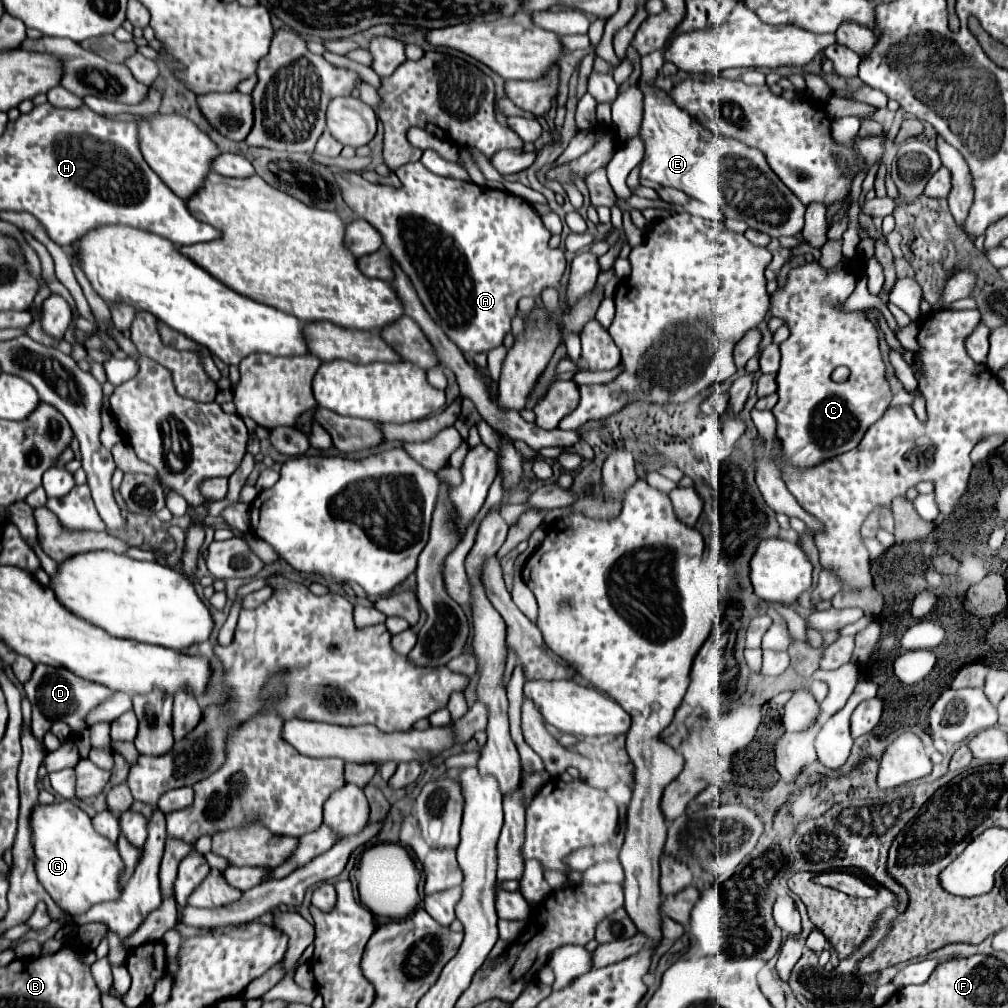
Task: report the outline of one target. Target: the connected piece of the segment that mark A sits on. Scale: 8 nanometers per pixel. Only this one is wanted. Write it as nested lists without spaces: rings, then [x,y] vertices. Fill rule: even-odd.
[[[421,162],[405,164],[395,174],[403,182],[399,190],[367,182],[347,170],[335,178],[345,204],[381,234],[383,246],[409,276],[423,306],[449,340],[467,354],[501,346],[519,298],[539,296],[545,286],[561,288],[563,250],[549,248],[551,234],[541,218],[527,200],[511,192],[437,176]]]

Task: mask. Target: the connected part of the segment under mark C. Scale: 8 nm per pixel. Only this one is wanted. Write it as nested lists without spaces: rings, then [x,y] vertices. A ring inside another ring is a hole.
[[[809,262],[801,268],[791,270],[787,286],[779,288],[771,296],[771,314],[783,318],[791,330],[791,336],[779,346],[781,348],[781,368],[777,374],[779,402],[773,408],[773,414],[777,418],[777,434],[783,440],[783,460],[793,468],[813,468],[829,458],[835,458],[843,452],[857,448],[861,438],[865,436],[865,430],[869,430],[869,426],[873,426],[873,422],[877,422],[891,404],[893,394],[889,390],[889,382],[885,380],[885,364],[881,360],[875,326],[867,320],[867,314],[863,310],[841,314],[835,308],[837,304],[845,302],[849,294],[855,290],[857,282],[855,272],[857,272],[855,262],[831,274],[827,274],[827,270],[819,266],[819,262]],[[837,366],[847,366],[851,370],[847,382],[839,384],[831,380],[831,372]]]

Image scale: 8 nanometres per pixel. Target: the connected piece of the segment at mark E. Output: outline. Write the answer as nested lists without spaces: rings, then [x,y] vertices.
[[[639,80],[639,84],[645,92],[645,112],[639,132],[645,142],[641,178],[677,188],[689,196],[689,202],[679,206],[679,212],[668,210],[670,216],[691,214],[713,220],[713,216],[721,212],[725,228],[743,234],[749,224],[749,228],[765,232],[771,238],[795,236],[803,230],[805,204],[801,204],[799,198],[793,196],[791,190],[775,176],[759,150],[733,138],[715,136],[711,130],[695,122],[685,110],[675,106],[669,94],[659,88],[651,88],[643,80]]]

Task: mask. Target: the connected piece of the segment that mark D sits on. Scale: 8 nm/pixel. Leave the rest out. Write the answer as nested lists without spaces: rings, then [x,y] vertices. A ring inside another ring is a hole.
[[[37,664],[31,680],[25,684],[25,694],[33,706],[33,722],[31,722],[33,734],[37,738],[43,738],[45,732],[49,732],[49,728],[55,722],[65,722],[75,732],[83,730],[89,710],[93,710],[93,706],[99,706],[101,702],[105,702],[105,698],[111,698],[115,694],[115,690],[109,690],[107,686],[99,686],[99,682],[87,682],[87,678],[71,674],[65,668]]]

